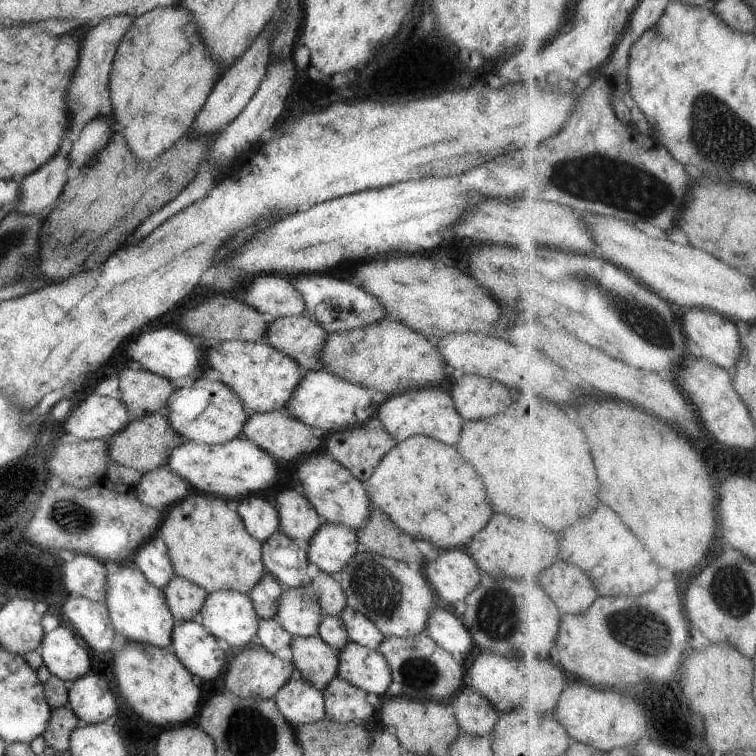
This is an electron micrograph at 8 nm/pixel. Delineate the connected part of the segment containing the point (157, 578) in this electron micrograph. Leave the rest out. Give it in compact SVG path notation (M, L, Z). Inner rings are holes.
M158 535L142 544L129 563L142 572L150 584L160 589L176 575L166 543Z

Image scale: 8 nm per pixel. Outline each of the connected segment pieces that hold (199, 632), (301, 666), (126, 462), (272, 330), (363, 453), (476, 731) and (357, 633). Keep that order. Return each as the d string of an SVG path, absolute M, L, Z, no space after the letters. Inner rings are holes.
M197 618L175 623L168 650L197 681L214 680L226 668L226 652L220 648L218 638L211 635Z
M294 636L289 645L301 678L323 691L338 674L337 652L319 636Z
M162 411L147 413L146 416L138 416L126 424L120 432L116 432L108 441L108 458L111 463L116 462L128 468L134 468L138 472L148 473L158 468L166 467L166 460L170 458L170 452L186 440L170 426L166 415Z
M305 315L276 318L266 328L261 341L291 356L305 372L320 370L320 352L329 332Z
M359 425L332 433L324 450L364 483L372 476L374 468L378 466L382 456L386 456L386 452L390 452L390 448L394 448L394 446L396 446L396 439L390 436L390 433L386 432L383 427L374 429L366 425Z
M469 683L454 694L451 707L460 730L470 736L490 736L501 714Z
M346 606L339 617L346 627L350 641L378 651L378 644L384 640L384 637L370 618L366 618L362 612L350 606Z

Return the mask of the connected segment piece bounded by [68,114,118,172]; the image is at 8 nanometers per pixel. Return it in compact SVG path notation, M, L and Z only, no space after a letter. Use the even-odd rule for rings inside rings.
M114 114L111 116L112 118L98 116L82 128L80 138L76 140L76 144L72 146L68 155L73 172L82 168L82 164L86 164L90 158L94 158L102 148L106 148L108 140L113 132L116 132L116 124L118 124L116 116Z

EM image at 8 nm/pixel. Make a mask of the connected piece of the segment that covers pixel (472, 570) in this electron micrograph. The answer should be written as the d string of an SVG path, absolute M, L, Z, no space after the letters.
M453 548L442 554L439 550L438 557L427 561L425 567L426 580L443 606L465 600L480 582L478 565L463 548Z

